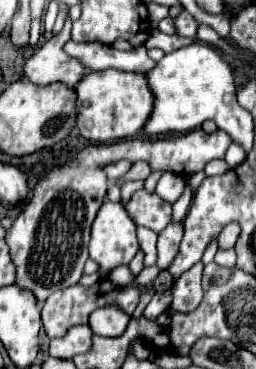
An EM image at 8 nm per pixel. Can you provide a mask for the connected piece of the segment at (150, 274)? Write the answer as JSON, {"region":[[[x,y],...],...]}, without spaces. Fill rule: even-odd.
{"region":[[[156,265],[148,268],[145,267],[135,281],[128,286],[137,287],[139,285],[148,285],[158,276],[159,273],[160,270]]]}

